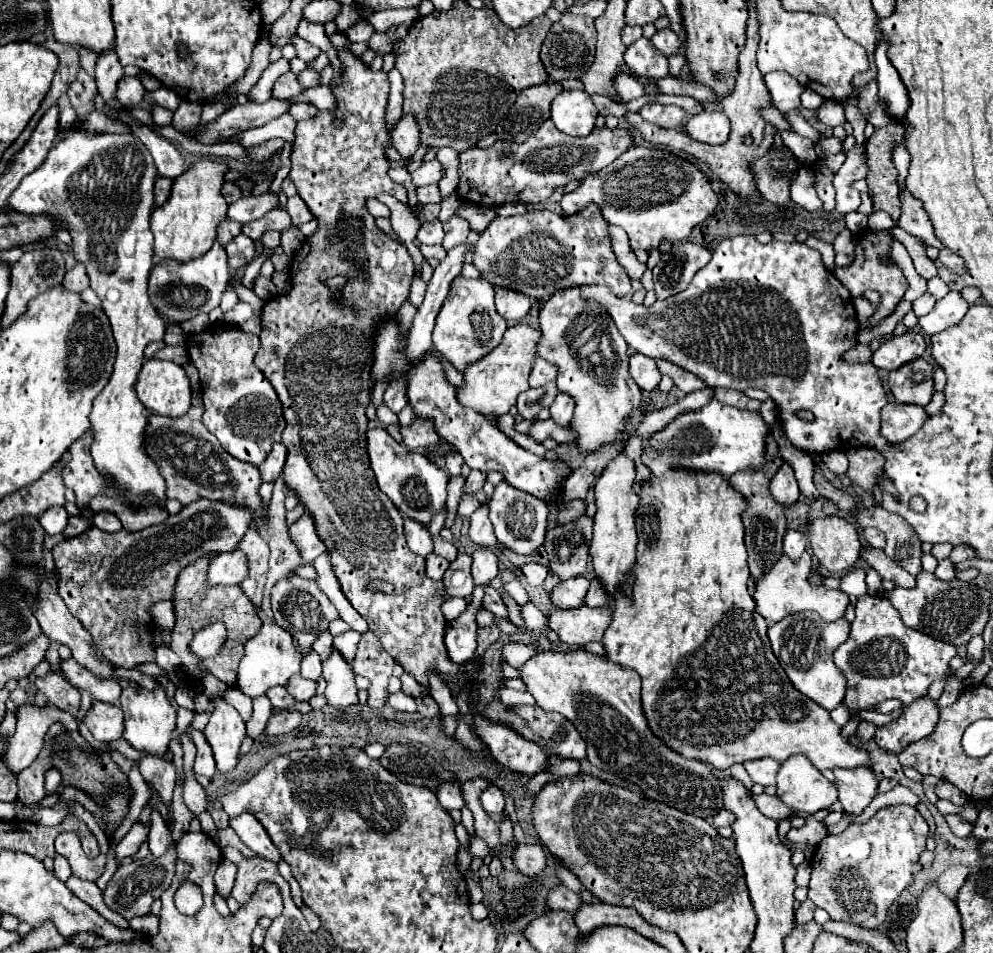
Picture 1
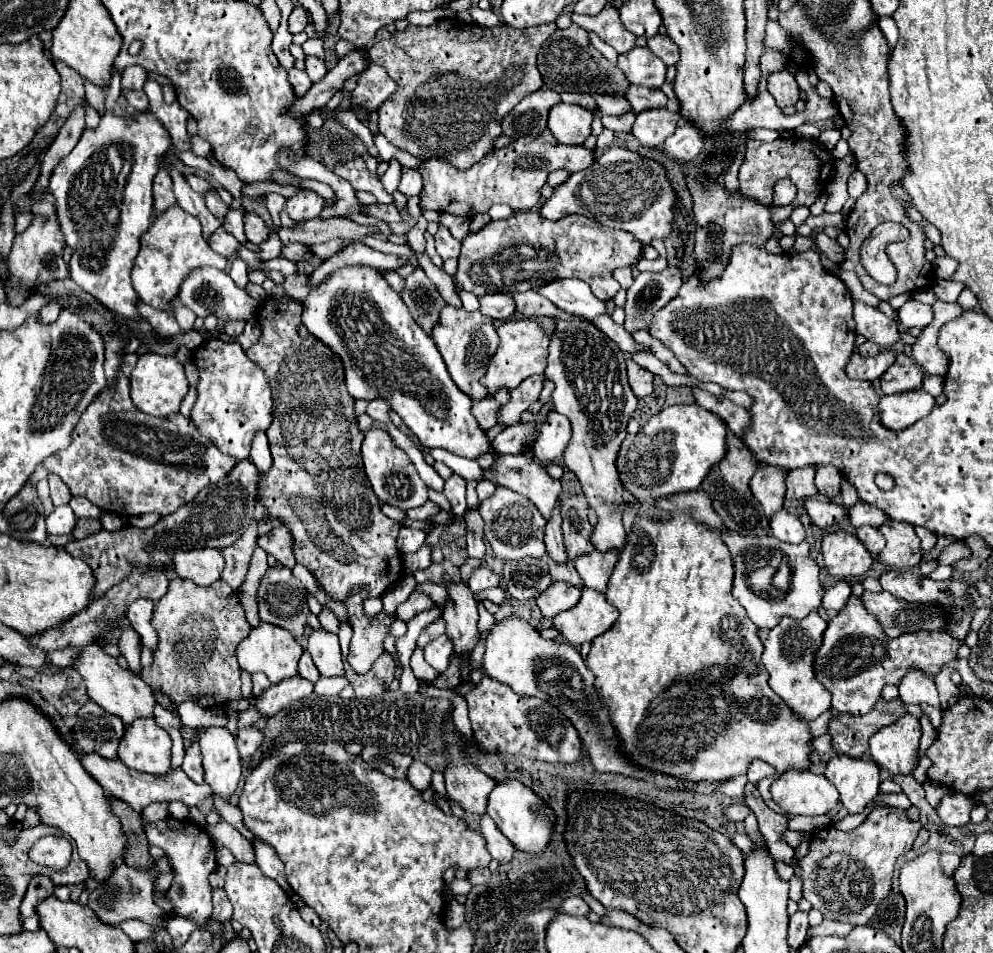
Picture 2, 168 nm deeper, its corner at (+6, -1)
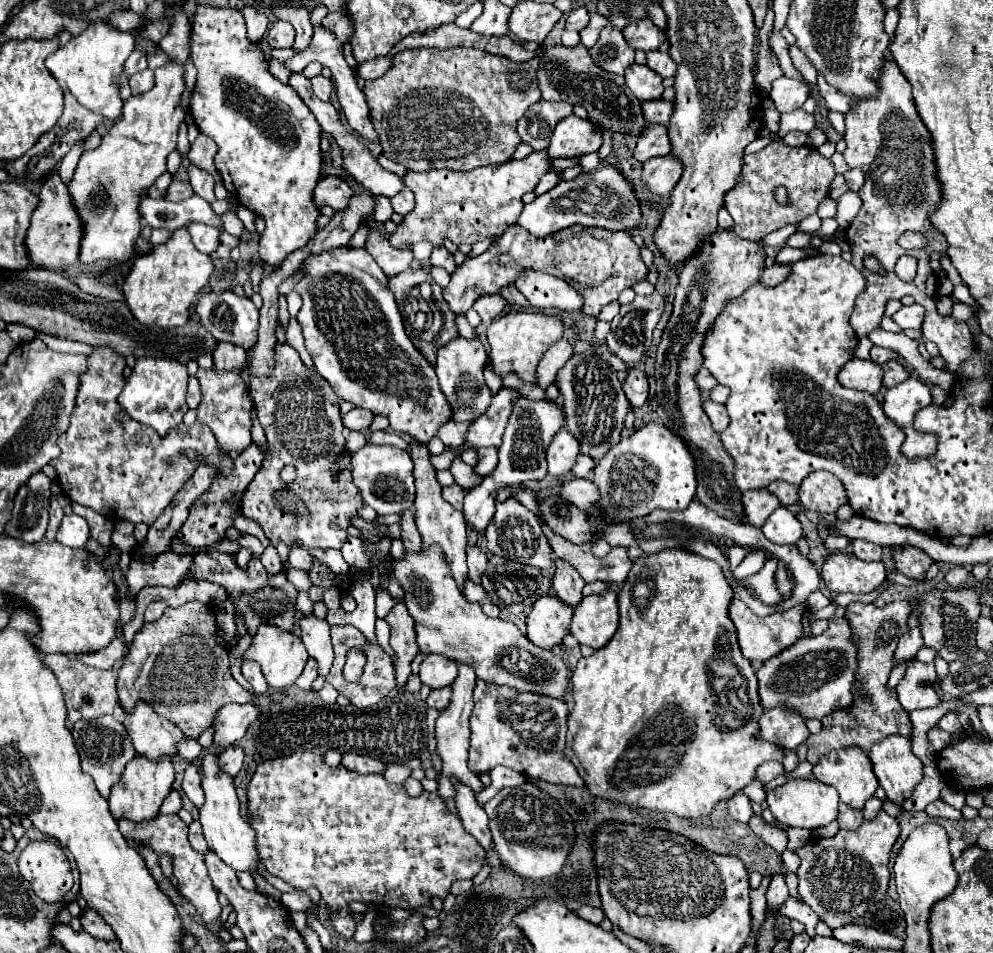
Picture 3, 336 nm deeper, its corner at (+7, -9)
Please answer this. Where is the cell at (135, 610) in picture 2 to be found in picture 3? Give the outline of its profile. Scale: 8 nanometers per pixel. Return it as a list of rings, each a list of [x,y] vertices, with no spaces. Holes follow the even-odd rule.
[[[152,602],[152,604],[148,604],[148,608],[146,608],[146,612],[144,612],[144,620],[146,620],[146,622],[158,620],[158,618],[162,616],[164,608],[166,608],[164,602]]]

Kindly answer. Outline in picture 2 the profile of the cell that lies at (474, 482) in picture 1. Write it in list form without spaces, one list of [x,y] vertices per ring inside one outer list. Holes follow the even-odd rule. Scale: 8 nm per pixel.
[[[453,474],[447,482],[445,482],[445,490],[443,494],[447,496],[447,500],[451,502],[451,508],[455,512],[457,518],[463,518],[467,512],[467,502],[465,502],[465,478],[461,478],[459,474]]]

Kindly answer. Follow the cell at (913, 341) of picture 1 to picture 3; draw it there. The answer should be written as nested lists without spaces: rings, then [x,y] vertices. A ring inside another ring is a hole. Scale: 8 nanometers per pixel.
[[[852,358],[840,370],[838,382],[852,390],[864,390],[870,394],[878,394],[882,388],[882,368],[872,360]]]

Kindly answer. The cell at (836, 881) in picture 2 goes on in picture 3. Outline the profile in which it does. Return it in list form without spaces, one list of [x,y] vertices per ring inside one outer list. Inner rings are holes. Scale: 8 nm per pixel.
[[[880,810],[874,820],[864,820],[858,830],[840,830],[832,838],[810,840],[806,846],[794,850],[800,858],[798,894],[830,928],[852,924],[858,916],[864,916],[872,900],[886,896],[890,850],[898,834],[900,826],[896,818]]]

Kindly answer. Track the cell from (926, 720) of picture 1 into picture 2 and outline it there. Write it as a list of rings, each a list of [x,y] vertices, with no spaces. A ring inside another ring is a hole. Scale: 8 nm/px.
[[[905,714],[897,722],[883,726],[869,740],[871,758],[891,774],[909,774],[915,768],[915,752],[919,748],[919,718]]]

